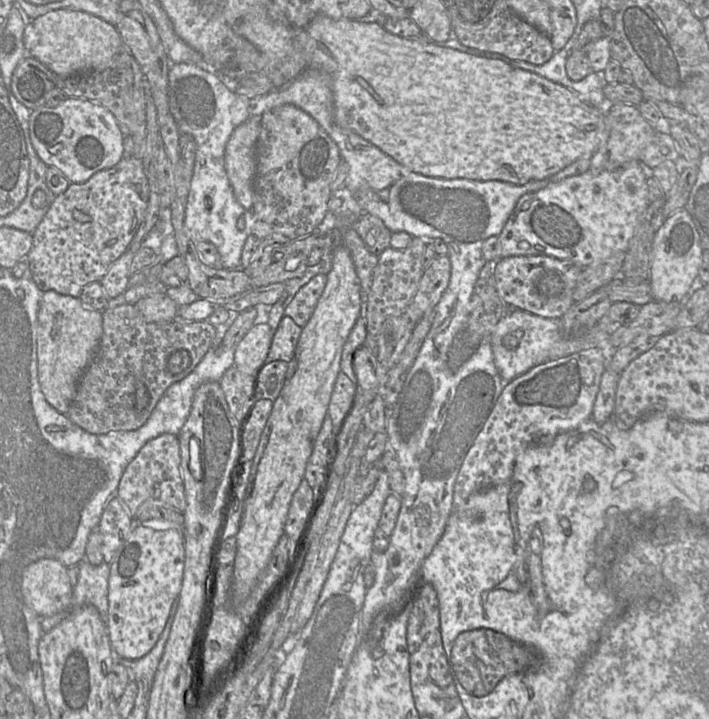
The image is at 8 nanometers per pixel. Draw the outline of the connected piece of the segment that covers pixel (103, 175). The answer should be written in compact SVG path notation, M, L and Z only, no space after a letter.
M123 156L121 160L112 167L99 170L82 179L70 179L60 192L52 193L51 196L47 195L48 209L38 224L32 235L32 246L27 254L29 268L32 274L34 283L43 292L53 290L63 295L70 295L79 297L82 289L89 283L100 281L107 273L107 270L129 247L143 217L145 215L149 201L149 185L148 179L144 172L142 160L133 156Z

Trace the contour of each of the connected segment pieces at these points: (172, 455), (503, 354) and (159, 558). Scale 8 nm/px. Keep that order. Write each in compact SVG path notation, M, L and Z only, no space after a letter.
M161 434L148 441L128 464L120 478L116 497L134 519L139 506L147 499L156 499L184 512L187 506L185 487L181 475L179 434Z
M512 309L496 324L491 335L491 347L495 366L502 380L510 382L537 365L594 347L594 343L564 337L561 318L543 318Z
M140 523L134 524L128 538L109 565L108 613L105 626L117 661L138 660L155 646L165 627L171 606L180 593L184 559L184 538L180 530L154 530Z

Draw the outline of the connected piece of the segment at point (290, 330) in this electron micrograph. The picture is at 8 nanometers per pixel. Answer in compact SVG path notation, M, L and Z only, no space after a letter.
M284 315L274 333L265 364L272 361L284 361L289 363L295 352L302 328Z

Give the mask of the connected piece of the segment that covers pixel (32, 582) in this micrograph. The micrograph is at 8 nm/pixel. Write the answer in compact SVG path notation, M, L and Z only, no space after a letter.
M50 558L31 563L22 572L21 594L40 618L66 609L73 594L67 567Z

